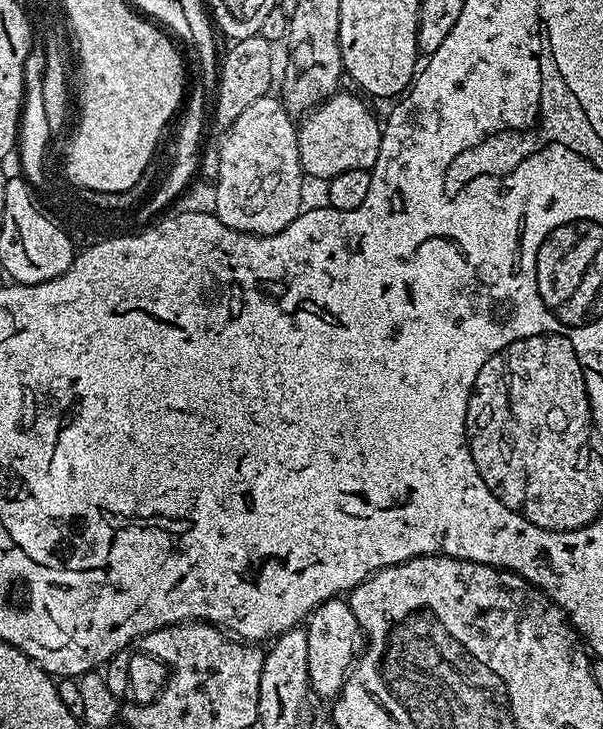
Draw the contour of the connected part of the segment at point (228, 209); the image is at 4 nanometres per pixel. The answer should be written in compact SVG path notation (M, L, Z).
M274 96L258 98L258 102L242 110L220 144L220 165L216 168L214 214L223 225L252 236L282 232L305 207L306 180L300 167L298 128L283 103Z

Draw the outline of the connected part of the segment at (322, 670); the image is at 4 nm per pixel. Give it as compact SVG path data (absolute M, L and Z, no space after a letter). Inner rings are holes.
M333 598L324 601L307 617L306 631L310 650L308 683L311 691L315 695L317 692L320 696L339 697L340 691L344 689L344 683L348 681L349 671L357 659L358 649L362 644L358 618L354 618L354 610L350 610L347 599Z

